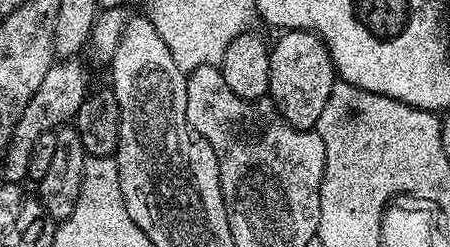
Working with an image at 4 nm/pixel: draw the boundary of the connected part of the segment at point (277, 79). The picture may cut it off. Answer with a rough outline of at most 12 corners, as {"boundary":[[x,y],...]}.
{"boundary":[[308,30],[270,47],[269,88],[286,122],[313,130],[337,84]]}

